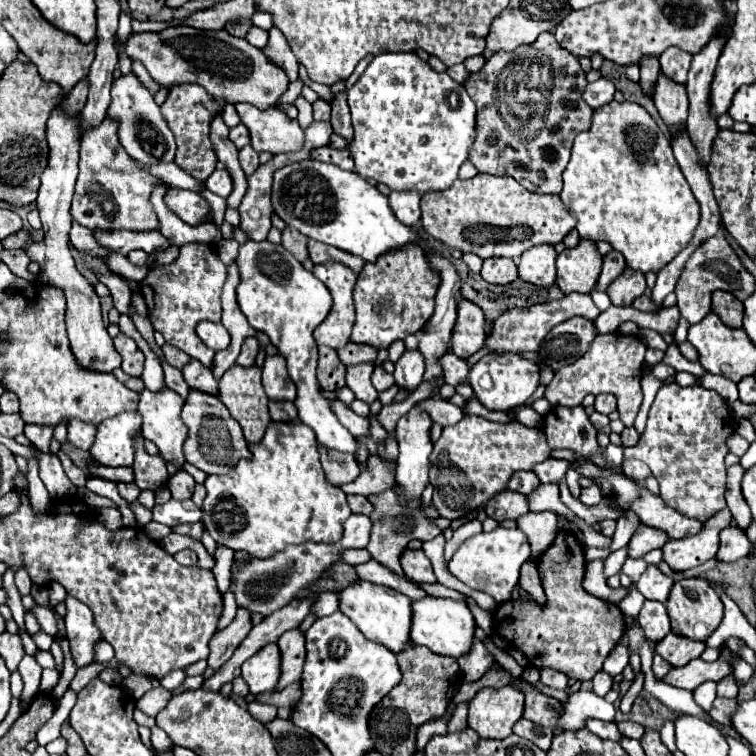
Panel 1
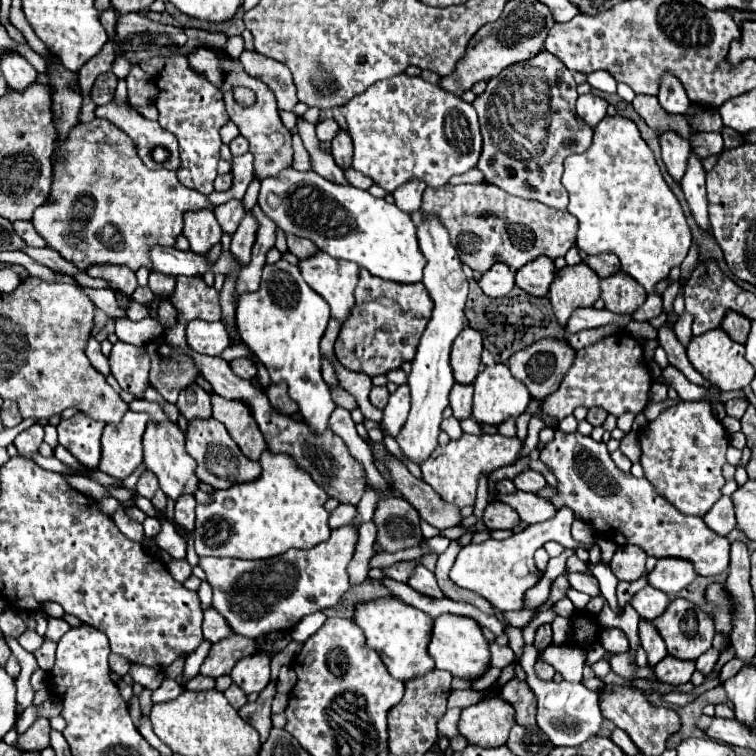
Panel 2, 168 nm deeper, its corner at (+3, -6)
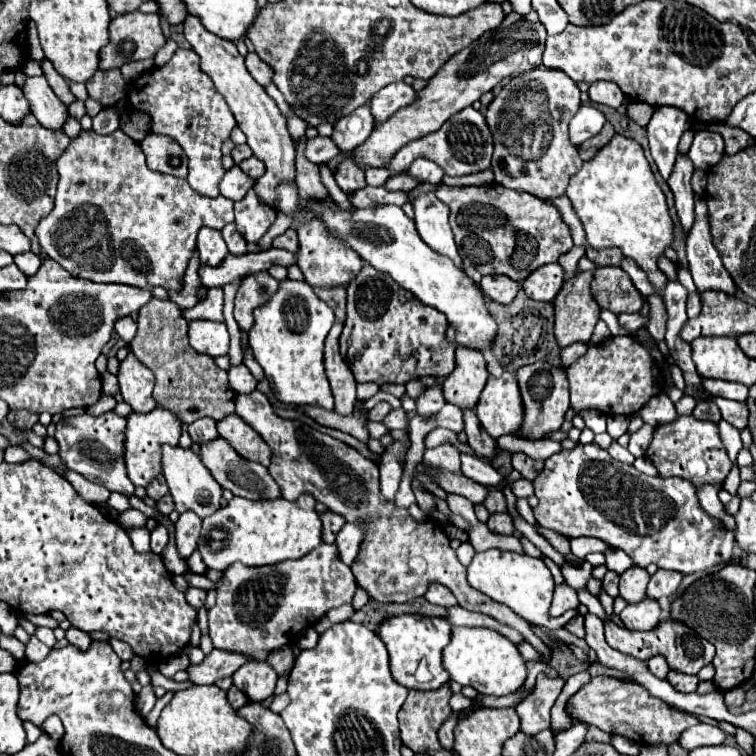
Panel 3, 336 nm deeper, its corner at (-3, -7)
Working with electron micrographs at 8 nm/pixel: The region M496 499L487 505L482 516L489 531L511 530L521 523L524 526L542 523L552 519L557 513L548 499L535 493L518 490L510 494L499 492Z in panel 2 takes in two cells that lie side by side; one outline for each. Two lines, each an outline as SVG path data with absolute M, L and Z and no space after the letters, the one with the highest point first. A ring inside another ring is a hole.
M514 490L510 494L501 494L499 492L496 499L496 501L505 503L505 505L517 511L524 526L548 521L557 513L557 510L554 510L554 505L548 499L542 498L535 493L530 494L518 490Z
M491 501L482 516L483 523L489 531L511 530L522 523L517 511L498 501Z

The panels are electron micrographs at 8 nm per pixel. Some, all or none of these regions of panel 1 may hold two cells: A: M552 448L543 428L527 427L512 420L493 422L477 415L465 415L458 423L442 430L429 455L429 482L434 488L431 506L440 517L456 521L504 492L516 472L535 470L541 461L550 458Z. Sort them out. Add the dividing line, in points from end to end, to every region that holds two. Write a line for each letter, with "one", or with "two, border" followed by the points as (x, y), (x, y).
A: one

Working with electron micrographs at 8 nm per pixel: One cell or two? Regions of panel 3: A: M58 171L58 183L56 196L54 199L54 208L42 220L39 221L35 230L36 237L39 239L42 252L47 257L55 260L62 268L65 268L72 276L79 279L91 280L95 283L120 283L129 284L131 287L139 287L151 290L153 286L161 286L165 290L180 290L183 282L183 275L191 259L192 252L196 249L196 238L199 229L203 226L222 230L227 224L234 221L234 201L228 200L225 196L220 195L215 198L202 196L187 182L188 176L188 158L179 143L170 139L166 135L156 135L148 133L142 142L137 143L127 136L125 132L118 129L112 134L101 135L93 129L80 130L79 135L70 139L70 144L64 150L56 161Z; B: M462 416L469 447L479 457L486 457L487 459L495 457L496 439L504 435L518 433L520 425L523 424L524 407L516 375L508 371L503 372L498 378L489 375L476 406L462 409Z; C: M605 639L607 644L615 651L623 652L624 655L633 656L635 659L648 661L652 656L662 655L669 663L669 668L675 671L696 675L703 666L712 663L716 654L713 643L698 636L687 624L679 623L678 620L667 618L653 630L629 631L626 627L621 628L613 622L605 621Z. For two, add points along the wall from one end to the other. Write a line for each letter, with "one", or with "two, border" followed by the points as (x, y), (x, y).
A: two, border (140, 143), (139, 146), (148, 167), (185, 179)
B: two, border (474, 408), (478, 422), (495, 439)
C: one

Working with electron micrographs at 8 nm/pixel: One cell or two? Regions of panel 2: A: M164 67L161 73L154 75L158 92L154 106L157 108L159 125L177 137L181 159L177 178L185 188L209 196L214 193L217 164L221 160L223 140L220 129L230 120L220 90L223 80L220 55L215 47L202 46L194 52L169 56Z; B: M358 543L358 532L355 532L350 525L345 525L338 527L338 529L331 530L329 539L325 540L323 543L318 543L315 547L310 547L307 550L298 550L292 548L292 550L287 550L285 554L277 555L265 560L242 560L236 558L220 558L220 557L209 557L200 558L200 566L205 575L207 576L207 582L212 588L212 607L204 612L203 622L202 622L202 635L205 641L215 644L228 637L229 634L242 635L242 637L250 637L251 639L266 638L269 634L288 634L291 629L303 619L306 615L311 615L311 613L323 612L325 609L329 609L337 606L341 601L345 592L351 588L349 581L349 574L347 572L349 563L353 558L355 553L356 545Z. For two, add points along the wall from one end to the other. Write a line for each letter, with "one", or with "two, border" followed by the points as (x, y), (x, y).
A: two, border (187, 53), (190, 65), (219, 88)
B: two, border (212, 605), (223, 619), (232, 633)

